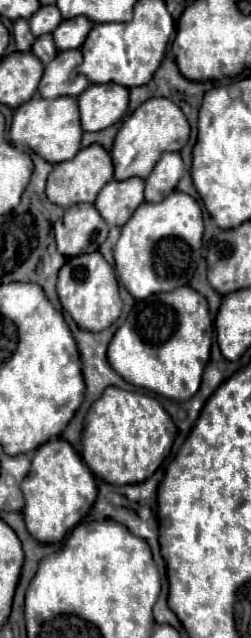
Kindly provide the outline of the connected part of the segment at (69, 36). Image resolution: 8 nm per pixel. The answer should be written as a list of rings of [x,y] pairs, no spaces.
[[[76,17],[76,19],[66,19],[60,23],[60,27],[52,33],[56,49],[58,51],[68,51],[68,49],[78,49],[80,43],[88,37],[88,31],[92,29],[92,23],[86,17]]]

